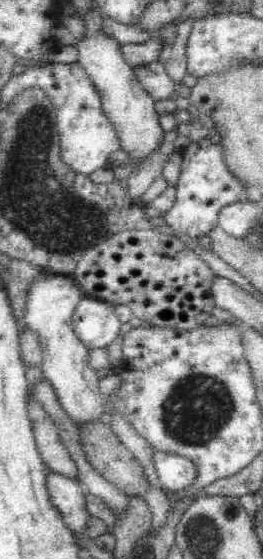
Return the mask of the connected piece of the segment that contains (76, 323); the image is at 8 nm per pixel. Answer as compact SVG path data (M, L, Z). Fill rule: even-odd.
M84 295L71 319L74 333L89 349L107 347L120 335L115 306L101 299Z

